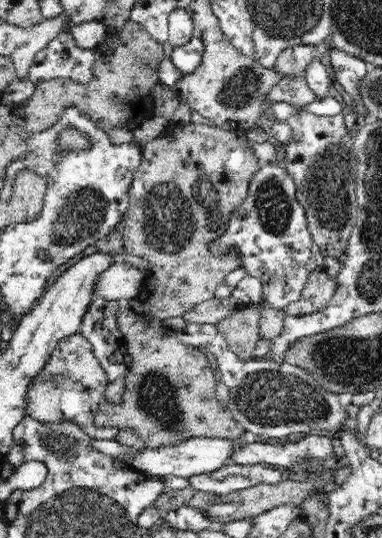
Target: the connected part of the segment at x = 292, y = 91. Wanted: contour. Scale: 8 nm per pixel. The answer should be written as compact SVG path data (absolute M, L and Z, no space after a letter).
M284 76L266 94L266 98L270 103L287 102L301 106L301 104L307 105L320 100L321 96L308 88L304 76L303 78L287 78L287 76Z

